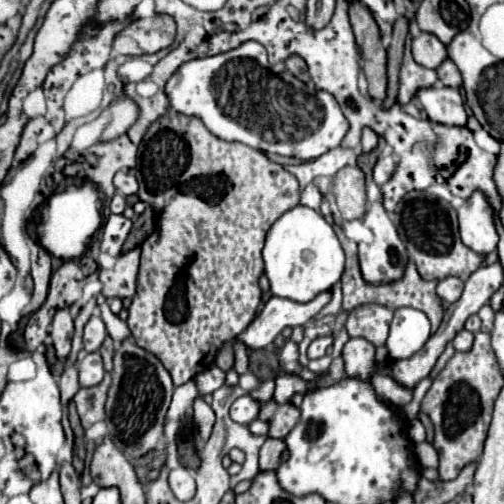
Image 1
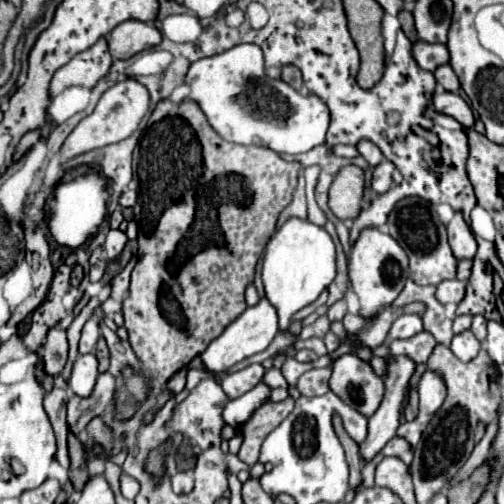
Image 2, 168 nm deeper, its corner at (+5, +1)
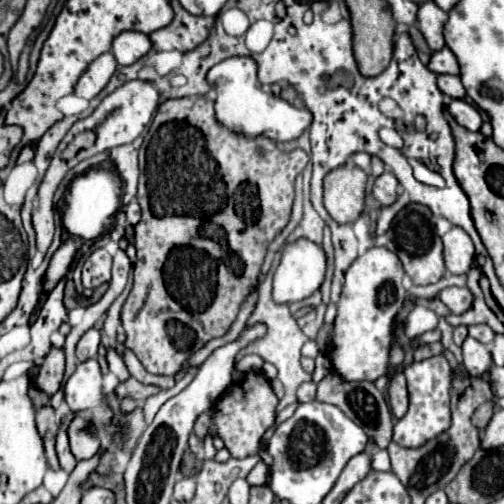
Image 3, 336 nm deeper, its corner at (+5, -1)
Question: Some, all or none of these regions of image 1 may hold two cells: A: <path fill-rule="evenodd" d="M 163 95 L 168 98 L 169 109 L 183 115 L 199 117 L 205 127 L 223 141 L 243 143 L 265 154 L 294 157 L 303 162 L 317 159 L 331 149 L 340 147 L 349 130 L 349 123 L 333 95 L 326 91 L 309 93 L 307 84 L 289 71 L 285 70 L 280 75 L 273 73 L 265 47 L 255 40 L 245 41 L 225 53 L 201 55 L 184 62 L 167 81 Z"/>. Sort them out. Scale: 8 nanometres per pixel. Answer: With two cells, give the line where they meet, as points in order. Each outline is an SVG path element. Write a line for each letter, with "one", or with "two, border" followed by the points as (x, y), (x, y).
A: one

